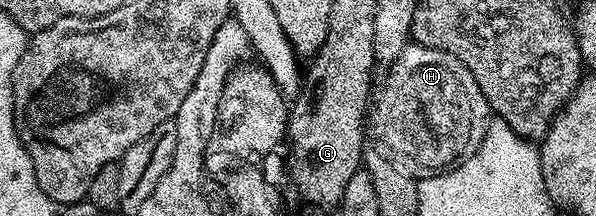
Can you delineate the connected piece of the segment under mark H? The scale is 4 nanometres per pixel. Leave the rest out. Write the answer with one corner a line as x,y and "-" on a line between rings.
411,42
388,72
383,93
374,101
369,128
375,131
378,151
396,170
421,181
454,168
477,151
493,113
473,74
461,61
453,54

